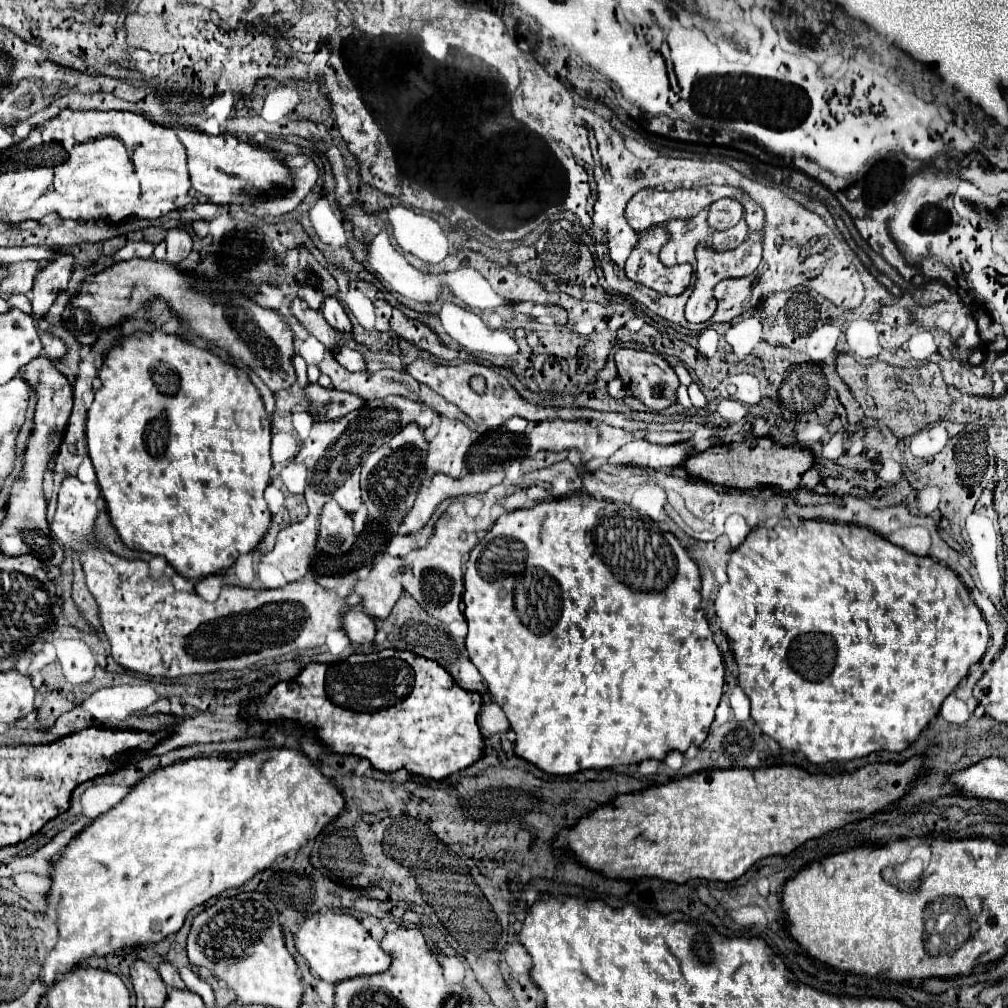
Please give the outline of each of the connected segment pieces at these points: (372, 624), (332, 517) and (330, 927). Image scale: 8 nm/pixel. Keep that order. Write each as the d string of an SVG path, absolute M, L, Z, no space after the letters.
M350 609L344 615L344 629L352 643L372 643L376 637L376 621L364 611Z
M328 501L320 515L318 547L328 555L346 553L354 545L352 517L336 501Z
M334 911L308 917L296 933L296 949L308 961L310 969L316 971L320 979L332 985L362 975L384 973L392 963L392 957L382 951L380 943L370 937L370 933L362 927L358 919Z

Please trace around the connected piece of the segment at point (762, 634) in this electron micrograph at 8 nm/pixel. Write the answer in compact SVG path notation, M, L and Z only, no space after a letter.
M782 519L772 529L752 529L746 541L730 553L728 583L720 587L714 607L720 619L720 629L732 645L738 665L738 683L750 699L752 719L762 733L778 741L780 747L802 751L814 765L828 761L850 761L866 757L874 751L898 753L910 747L926 729L930 719L938 713L942 701L960 685L962 677L966 677L970 665L982 659L990 641L988 625L956 573L932 561L930 557L916 557L902 547L892 545L878 533L874 535L870 529L830 521L806 521L804 525L794 527L788 519Z

